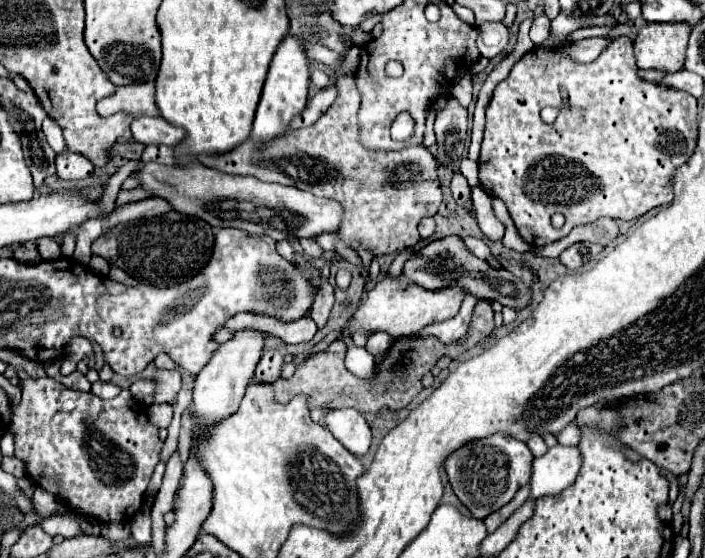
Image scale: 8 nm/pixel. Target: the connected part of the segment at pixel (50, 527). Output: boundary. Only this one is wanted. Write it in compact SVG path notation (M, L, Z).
M65 515L65 517L53 517L53 519L43 519L39 525L49 533L49 535L63 535L65 539L79 535L79 523L75 515Z

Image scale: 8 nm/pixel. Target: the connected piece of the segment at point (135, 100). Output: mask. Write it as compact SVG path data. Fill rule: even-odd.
M153 83L117 87L115 93L103 97L97 103L97 113L101 117L109 117L119 111L129 113L133 117L157 115L157 105L153 103Z

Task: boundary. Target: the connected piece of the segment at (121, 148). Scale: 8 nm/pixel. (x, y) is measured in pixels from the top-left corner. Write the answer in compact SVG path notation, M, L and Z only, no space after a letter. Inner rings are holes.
M115 143L107 155L109 157L125 157L125 159L139 159L145 145L141 143Z

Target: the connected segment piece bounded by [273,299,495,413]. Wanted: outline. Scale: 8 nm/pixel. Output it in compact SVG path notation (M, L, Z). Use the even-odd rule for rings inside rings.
M479 299L473 311L473 327L469 333L469 339L463 345L457 343L441 343L437 337L399 337L393 341L393 345L387 349L383 359L375 365L373 373L369 379L359 379L353 373L349 373L343 365L345 359L345 343L343 341L333 341L325 351L319 351L311 355L305 363L297 367L293 377L283 379L279 377L275 385L275 395L277 401L287 403L293 395L305 393L309 395L309 407L317 407L323 403L329 403L329 409L345 409L345 407L355 407L361 413L377 413L381 407L389 409L403 409L419 391L421 391L421 377L431 371L431 367L437 363L439 357L447 355L455 359L457 355L465 353L467 349L473 349L477 343L481 343L491 331L493 331L493 309L491 303L485 299Z

